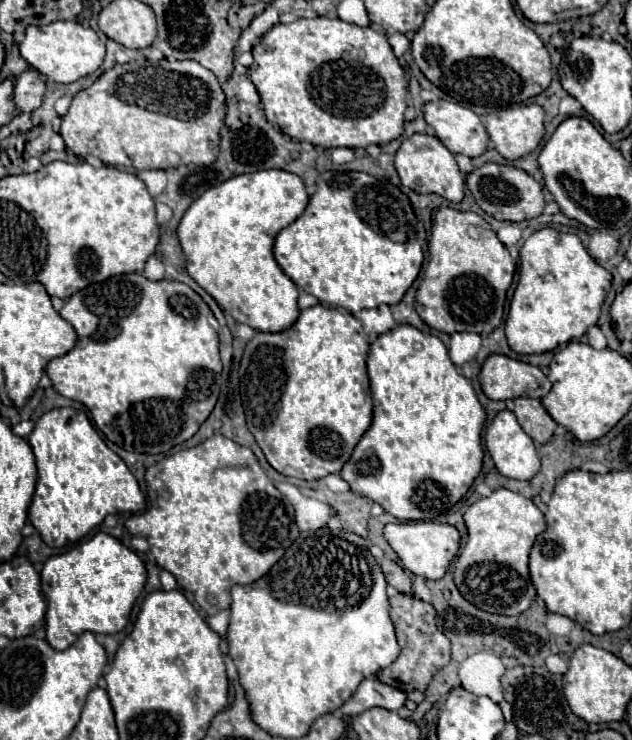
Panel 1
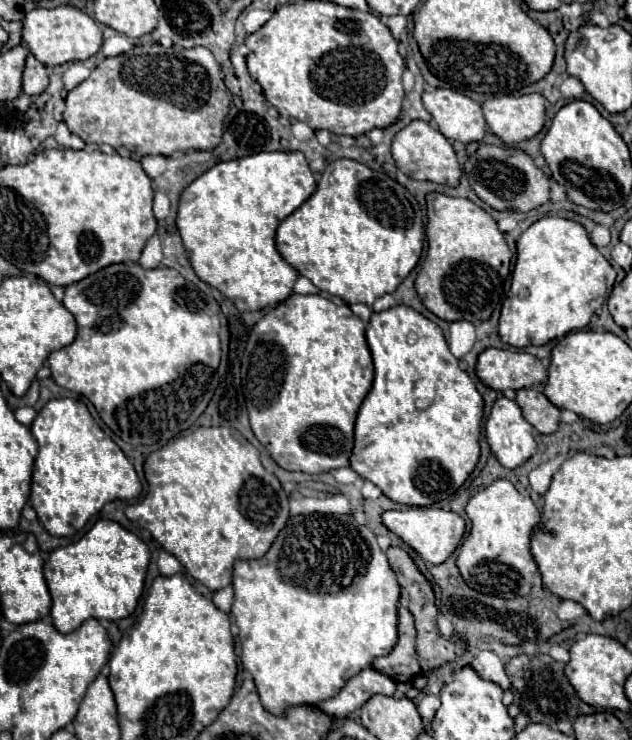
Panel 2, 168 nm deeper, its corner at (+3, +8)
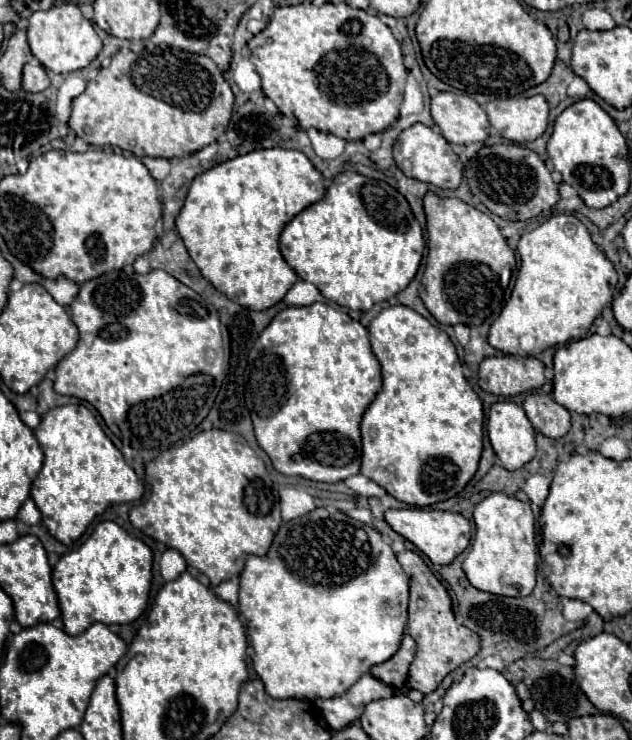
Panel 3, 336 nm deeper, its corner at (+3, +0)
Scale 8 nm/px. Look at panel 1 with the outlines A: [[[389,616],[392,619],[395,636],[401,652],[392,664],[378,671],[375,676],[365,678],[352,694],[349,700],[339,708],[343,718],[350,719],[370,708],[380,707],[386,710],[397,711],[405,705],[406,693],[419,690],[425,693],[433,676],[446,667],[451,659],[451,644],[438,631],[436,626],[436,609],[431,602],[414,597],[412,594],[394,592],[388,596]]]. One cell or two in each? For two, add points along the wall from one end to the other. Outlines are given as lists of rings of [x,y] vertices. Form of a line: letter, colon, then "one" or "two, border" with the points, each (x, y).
A: two, border (374, 676), (390, 685), (406, 692)

